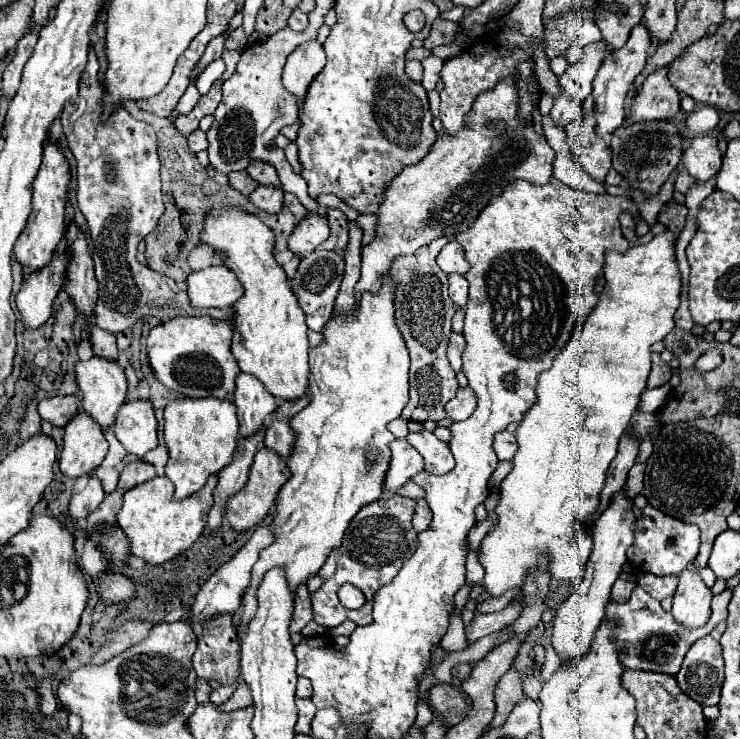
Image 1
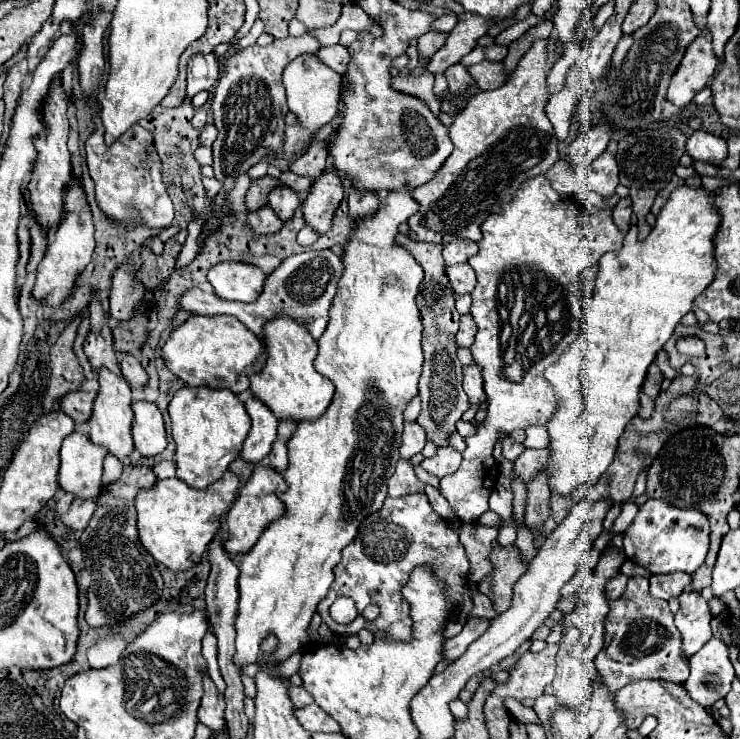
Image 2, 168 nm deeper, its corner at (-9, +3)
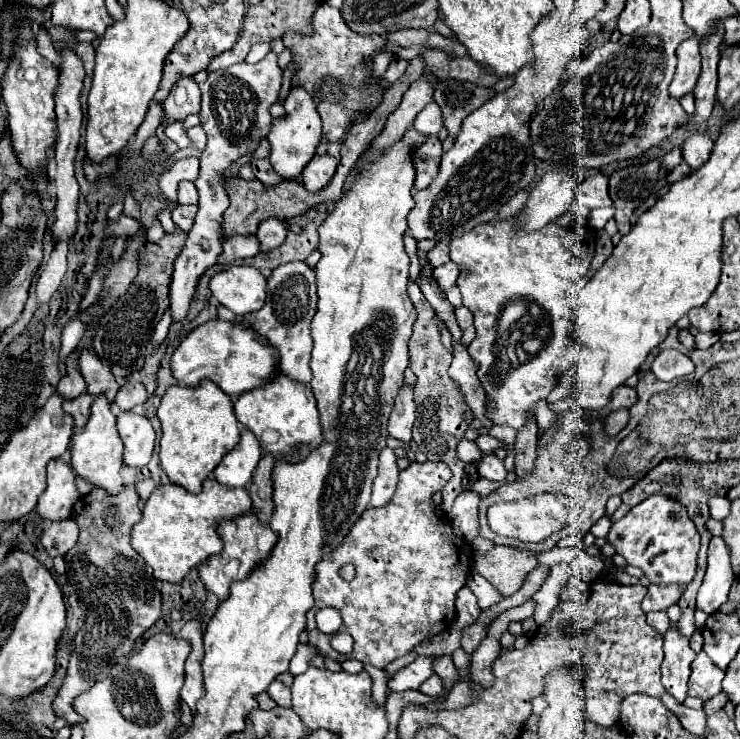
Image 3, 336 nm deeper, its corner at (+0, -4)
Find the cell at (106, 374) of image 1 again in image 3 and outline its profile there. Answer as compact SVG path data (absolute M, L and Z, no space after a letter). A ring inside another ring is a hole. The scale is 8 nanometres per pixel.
M98 397L92 405L92 415L90 421L86 423L86 427L82 427L82 431L78 431L72 437L72 459L70 465L76 471L78 477L82 477L84 481L88 481L90 485L104 489L108 495L118 495L124 489L124 481L120 475L122 469L122 441L118 437L116 431L116 417L110 413L110 403L106 401L106 397Z

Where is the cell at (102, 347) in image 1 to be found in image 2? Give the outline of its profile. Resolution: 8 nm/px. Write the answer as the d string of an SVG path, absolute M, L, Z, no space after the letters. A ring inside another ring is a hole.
M119 354L119 366L121 366L125 380L131 384L131 388L147 384L147 374L143 366L131 354Z

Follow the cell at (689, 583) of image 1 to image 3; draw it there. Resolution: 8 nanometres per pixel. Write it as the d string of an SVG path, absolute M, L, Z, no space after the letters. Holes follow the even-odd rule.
M670 627L664 635L664 661L662 661L662 685L664 689L680 703L688 695L688 677L690 663L696 653L690 649L690 641L678 633L676 627Z

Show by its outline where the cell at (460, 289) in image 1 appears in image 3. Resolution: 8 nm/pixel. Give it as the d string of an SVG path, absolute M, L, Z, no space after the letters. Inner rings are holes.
M448 261L446 265L440 265L440 267L434 269L434 277L436 277L438 285L440 285L444 291L448 291L450 287L456 285L458 275L460 275L460 267L458 267L454 261Z

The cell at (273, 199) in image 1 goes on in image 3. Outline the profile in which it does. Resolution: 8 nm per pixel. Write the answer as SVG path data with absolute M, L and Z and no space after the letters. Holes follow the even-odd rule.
M230 237L226 243L222 243L224 251L218 255L218 265L230 265L234 259L246 259L254 257L258 253L258 239L252 237Z

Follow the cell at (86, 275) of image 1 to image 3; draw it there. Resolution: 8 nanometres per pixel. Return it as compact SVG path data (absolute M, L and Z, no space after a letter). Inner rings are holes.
M92 351L80 353L80 373L86 381L86 391L94 397L104 395L108 401L114 401L120 385L116 383L110 367L106 367Z

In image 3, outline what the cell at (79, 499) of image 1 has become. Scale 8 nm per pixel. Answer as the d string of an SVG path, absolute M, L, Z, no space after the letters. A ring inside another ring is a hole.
M72 519L50 523L42 533L42 547L50 557L66 555L78 541L78 525Z

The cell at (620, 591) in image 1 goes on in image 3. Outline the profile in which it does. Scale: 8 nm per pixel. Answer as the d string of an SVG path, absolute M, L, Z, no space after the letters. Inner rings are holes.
M572 577L570 583L562 587L560 599L572 599L572 601L586 601L590 597L590 583L586 583L578 577Z

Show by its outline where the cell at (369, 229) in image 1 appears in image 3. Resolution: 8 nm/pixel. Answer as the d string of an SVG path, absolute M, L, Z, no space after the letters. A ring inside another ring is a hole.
M410 281L408 283L408 295L416 307L416 321L414 321L414 333L410 337L410 355L412 355L412 371L416 375L416 389L414 389L414 401L418 405L416 409L416 423L412 429L412 439L416 441L418 449L428 457L428 461L442 461L452 469L452 481L442 489L442 509L450 511L454 499L462 493L460 483L464 477L464 461L456 453L456 445L462 441L468 421L462 417L470 407L466 401L462 401L462 393L458 389L458 383L448 377L448 367L452 361L452 353L442 345L440 331L434 323L434 309L430 303L422 297L420 287Z

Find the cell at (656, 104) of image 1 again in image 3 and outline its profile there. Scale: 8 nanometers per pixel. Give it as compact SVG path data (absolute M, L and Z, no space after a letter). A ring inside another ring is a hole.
M690 37L682 41L676 49L678 55L678 69L674 75L674 81L670 85L670 95L674 99L680 99L686 93L692 93L698 75L700 75L700 39Z

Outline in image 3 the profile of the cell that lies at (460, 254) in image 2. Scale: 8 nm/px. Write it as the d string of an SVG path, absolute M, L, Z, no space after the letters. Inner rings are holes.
M438 243L434 249L430 249L428 251L428 261L432 263L432 267L438 267L438 265L444 265L446 261L450 261L448 245L446 243Z

